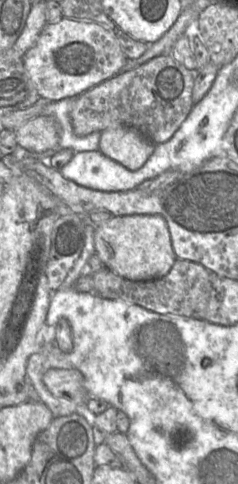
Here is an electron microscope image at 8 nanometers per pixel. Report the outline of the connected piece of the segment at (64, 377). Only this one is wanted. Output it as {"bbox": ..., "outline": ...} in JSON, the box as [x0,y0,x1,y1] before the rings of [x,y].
{"bbox":[43,368,89,406],"outline":[[[50,368],[43,375],[43,383],[53,396],[78,406],[83,406],[89,398],[83,375],[74,368]]]}

